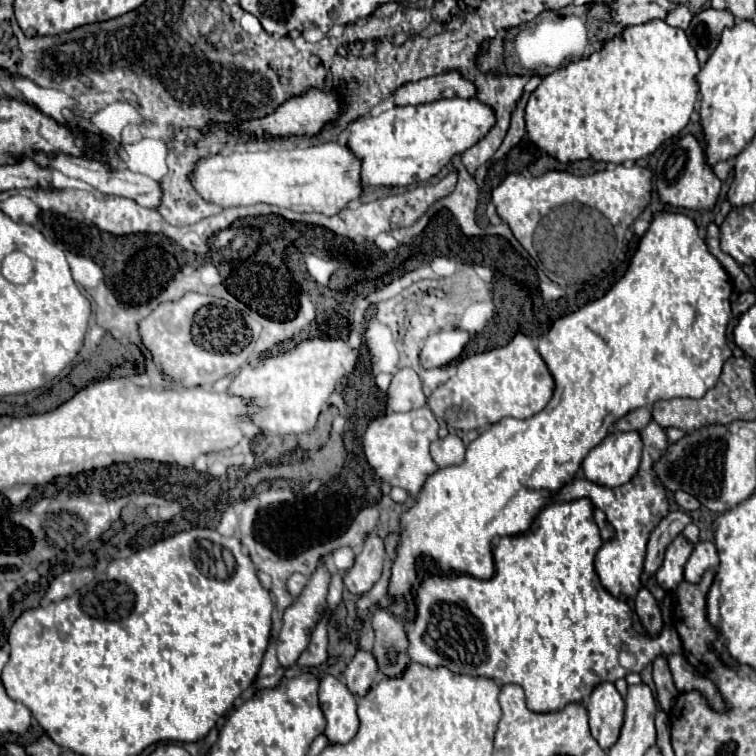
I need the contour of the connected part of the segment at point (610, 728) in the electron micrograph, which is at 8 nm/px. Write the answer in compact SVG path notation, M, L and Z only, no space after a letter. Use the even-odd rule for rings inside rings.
M601 682L591 692L587 702L589 710L589 726L593 738L599 742L601 748L611 748L621 732L623 726L623 712L625 700L617 692L613 682Z

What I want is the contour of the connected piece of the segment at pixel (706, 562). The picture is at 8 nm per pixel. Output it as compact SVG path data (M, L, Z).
M699 542L693 550L693 554L689 556L687 564L685 564L685 580L691 584L699 584L699 580L703 578L703 574L709 568L719 566L719 556L715 550L715 544L711 542Z

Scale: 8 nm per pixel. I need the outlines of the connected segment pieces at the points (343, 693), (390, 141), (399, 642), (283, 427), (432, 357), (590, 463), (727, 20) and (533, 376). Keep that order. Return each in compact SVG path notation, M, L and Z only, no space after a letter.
M325 676L319 684L319 702L327 718L325 736L329 738L329 742L331 744L349 742L359 728L355 696L339 678Z
M441 98L439 102L419 104L419 106L395 106L391 110L381 112L379 116L357 118L349 124L349 136L345 146L353 152L353 156L361 162L361 184L363 186L409 186L415 182L427 182L435 176L453 156L461 154L465 148L471 148L491 126L495 124L495 116L489 106L483 106L475 98Z
M379 608L373 614L375 642L371 652L379 662L379 670L387 676L399 676L409 664L407 658L407 634L403 624L389 612Z
M303 340L291 352L261 358L257 364L245 366L233 378L227 392L257 408L257 412L247 418L257 428L265 428L277 434L303 434L313 430L323 404L333 392L333 386L337 386L343 376L353 372L355 364L357 352L351 350L345 340Z
M445 328L441 332L431 334L421 350L421 366L435 368L449 364L463 352L469 340L471 340L469 332L461 332L455 328Z
M637 430L611 432L583 460L583 472L589 482L615 488L629 482L641 464L643 440Z
M705 8L697 14L693 14L693 20L689 28L685 30L689 44L697 52L699 64L705 64L707 58L713 54L713 50L719 44L719 36L723 28L733 26L735 18L729 10L715 10L715 8Z
M517 334L509 344L481 354L467 356L457 366L457 374L445 384L437 386L429 396L427 406L449 428L475 430L495 424L501 418L529 418L543 410L555 390L553 376L537 352L533 340Z

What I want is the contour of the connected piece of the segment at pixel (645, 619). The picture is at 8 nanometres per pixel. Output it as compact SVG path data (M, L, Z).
M643 586L635 598L635 612L641 618L645 630L655 636L659 634L659 630L663 628L663 620L661 620L661 612L659 612L659 604L653 598L653 594Z

